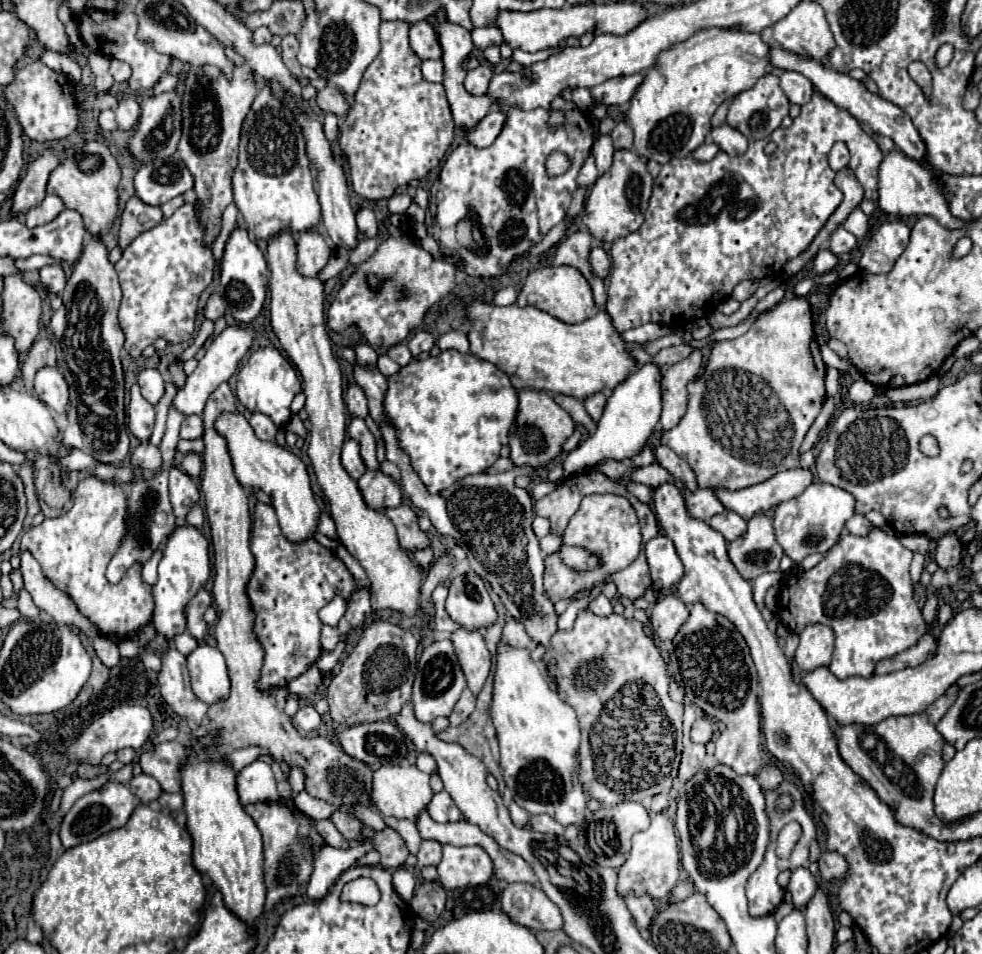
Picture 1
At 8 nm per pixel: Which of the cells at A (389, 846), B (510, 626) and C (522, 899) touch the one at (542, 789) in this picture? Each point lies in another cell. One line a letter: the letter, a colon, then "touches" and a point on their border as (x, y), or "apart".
A: apart
B: touches (515, 646)
C: apart

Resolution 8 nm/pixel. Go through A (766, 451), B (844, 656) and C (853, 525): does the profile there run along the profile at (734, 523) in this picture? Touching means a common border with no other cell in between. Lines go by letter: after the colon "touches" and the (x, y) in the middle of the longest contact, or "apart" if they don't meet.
A: apart
B: apart
C: apart

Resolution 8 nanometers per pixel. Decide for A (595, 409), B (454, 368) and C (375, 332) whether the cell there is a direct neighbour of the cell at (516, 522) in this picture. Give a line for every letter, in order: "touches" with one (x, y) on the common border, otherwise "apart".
A: apart
B: touches (409, 455)
C: touches (370, 345)

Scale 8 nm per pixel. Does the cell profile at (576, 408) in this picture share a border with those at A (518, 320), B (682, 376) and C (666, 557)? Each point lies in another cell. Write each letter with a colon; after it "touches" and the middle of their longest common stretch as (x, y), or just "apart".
A: touches (568, 394)
B: apart
C: apart

